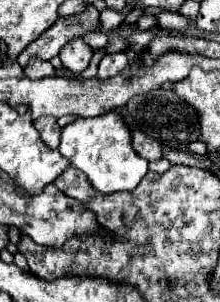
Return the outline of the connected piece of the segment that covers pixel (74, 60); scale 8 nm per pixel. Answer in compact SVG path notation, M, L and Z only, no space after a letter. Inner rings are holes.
M77 39L77 41L67 43L61 49L59 57L63 61L63 67L77 75L77 73L81 73L81 71L87 69L87 65L89 65L89 61L93 57L93 49L83 39Z

